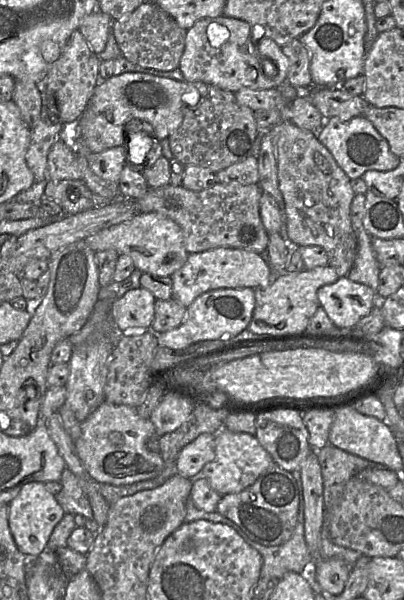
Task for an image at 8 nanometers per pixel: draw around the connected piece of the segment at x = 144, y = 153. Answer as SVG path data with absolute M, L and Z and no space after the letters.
M139 129L126 132L126 163L132 169L142 172L162 156L160 142L152 135L146 136Z

